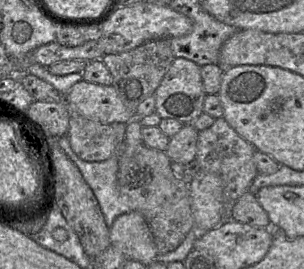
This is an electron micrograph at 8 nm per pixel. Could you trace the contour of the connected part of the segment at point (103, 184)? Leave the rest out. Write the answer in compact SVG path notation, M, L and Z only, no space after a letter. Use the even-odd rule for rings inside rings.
M111 123L111 125L117 137L117 153L104 161L84 161L71 148L67 135L54 138L64 153L79 168L84 180L92 189L108 228L118 216L131 211L131 208L122 200L117 180L120 151L127 124Z

